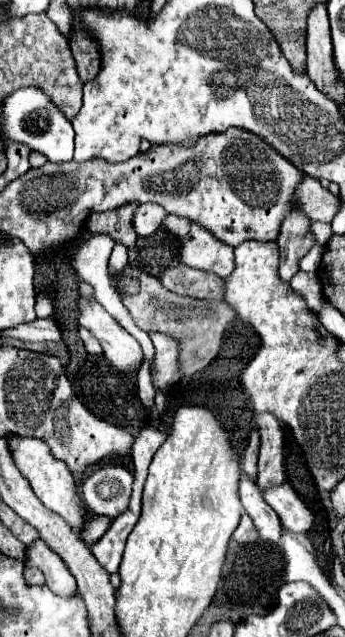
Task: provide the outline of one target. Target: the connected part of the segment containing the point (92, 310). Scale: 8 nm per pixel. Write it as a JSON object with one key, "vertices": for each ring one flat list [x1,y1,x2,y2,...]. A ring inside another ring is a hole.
{"vertices":[[80,296,76,302,78,326,90,330,102,344,106,360,122,374,134,372,142,364,142,350,134,336,130,336,96,300,94,296]]}

